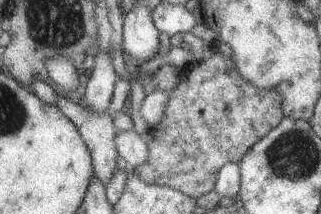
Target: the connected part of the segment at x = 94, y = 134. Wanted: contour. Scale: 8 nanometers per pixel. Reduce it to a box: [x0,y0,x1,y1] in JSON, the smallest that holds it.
[54,95,117,184]

